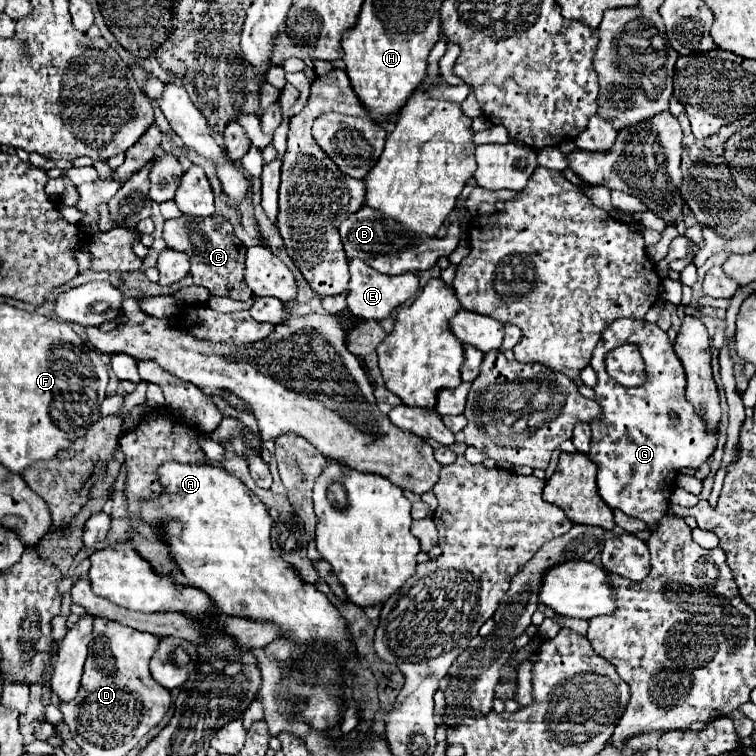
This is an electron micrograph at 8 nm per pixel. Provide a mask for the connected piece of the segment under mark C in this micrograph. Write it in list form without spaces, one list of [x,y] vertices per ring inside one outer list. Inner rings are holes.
[[[182,216],[176,220],[168,220],[164,224],[164,240],[172,250],[192,256],[190,274],[196,286],[204,286],[214,296],[230,296],[242,302],[252,298],[252,290],[246,286],[246,280],[244,280],[246,248],[236,238],[232,224],[224,216],[208,216],[208,218]]]

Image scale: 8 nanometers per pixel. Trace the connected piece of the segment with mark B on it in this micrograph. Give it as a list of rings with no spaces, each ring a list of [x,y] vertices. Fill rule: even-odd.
[[[362,206],[356,214],[352,214],[340,224],[340,236],[346,256],[350,260],[360,258],[382,274],[404,274],[432,268],[440,256],[450,256],[456,250],[458,234],[460,224],[458,218],[452,216],[448,224],[448,234],[444,238],[426,238],[424,234],[410,234],[410,230],[402,230],[402,226],[394,222],[394,218],[386,218],[386,214],[370,206]]]

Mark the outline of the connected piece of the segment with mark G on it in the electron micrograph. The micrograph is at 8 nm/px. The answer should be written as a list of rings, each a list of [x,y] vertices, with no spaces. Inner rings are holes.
[[[636,318],[614,320],[602,332],[590,366],[598,376],[594,398],[602,408],[602,414],[590,422],[592,448],[588,454],[598,466],[598,494],[610,508],[618,508],[630,518],[640,518],[648,524],[648,530],[654,530],[668,512],[674,478],[682,468],[698,470],[712,456],[718,444],[718,432],[708,430],[706,422],[686,400],[686,374],[682,362],[678,362],[666,332],[656,324]],[[620,344],[636,344],[642,354],[646,382],[638,388],[620,386],[604,368],[606,354]],[[670,414],[676,414],[680,422],[672,422]]]

